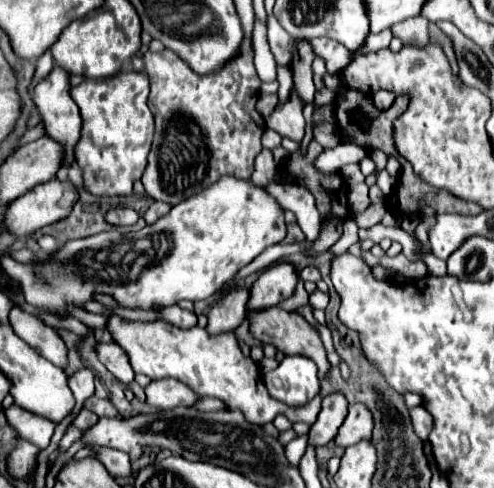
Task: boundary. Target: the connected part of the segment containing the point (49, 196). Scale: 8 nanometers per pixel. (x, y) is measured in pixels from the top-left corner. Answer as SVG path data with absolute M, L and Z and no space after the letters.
M50 180L48 184L40 184L36 186L34 190L26 192L24 196L16 198L14 202L8 204L8 210L6 210L6 228L16 234L16 236L26 236L30 232L36 232L38 228L44 228L48 224L54 224L62 218L66 218L74 204L78 202L78 188L72 184L72 182L60 182L60 180Z

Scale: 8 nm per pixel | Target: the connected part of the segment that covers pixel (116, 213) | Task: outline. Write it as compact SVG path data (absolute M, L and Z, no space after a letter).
M114 206L104 216L104 220L108 224L112 224L112 226L132 226L132 224L136 224L138 218L140 216L132 208L128 208L128 206Z

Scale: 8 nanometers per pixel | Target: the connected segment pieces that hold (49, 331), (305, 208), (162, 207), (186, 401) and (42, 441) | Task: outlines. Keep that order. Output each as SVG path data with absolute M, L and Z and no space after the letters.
M16 302L10 308L8 320L16 336L20 336L28 346L32 346L40 356L44 356L52 364L58 364L60 368L66 366L66 344L54 328L46 326L40 318L26 314Z
M272 182L268 188L268 194L272 194L284 210L294 212L298 226L306 234L308 240L316 240L320 234L320 214L314 204L314 196L306 186L300 184L276 184Z
M152 202L152 206L144 212L144 220L146 220L146 224L154 224L160 216L164 216L164 214L168 214L168 210L170 210L172 206L170 204L166 204L166 202Z
M174 378L150 382L146 386L146 396L148 396L148 404L158 410L172 410L176 406L190 408L200 400L198 394L190 392L190 388L186 388L186 384L182 384Z
M12 404L10 408L4 408L6 420L8 424L26 440L30 440L32 444L36 444L38 448L46 448L50 444L50 438L54 434L56 424L52 424L46 418L34 416L22 408L18 408L16 404Z

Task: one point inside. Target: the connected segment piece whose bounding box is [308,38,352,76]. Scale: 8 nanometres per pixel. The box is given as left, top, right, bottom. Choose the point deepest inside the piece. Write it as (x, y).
(336, 57)

